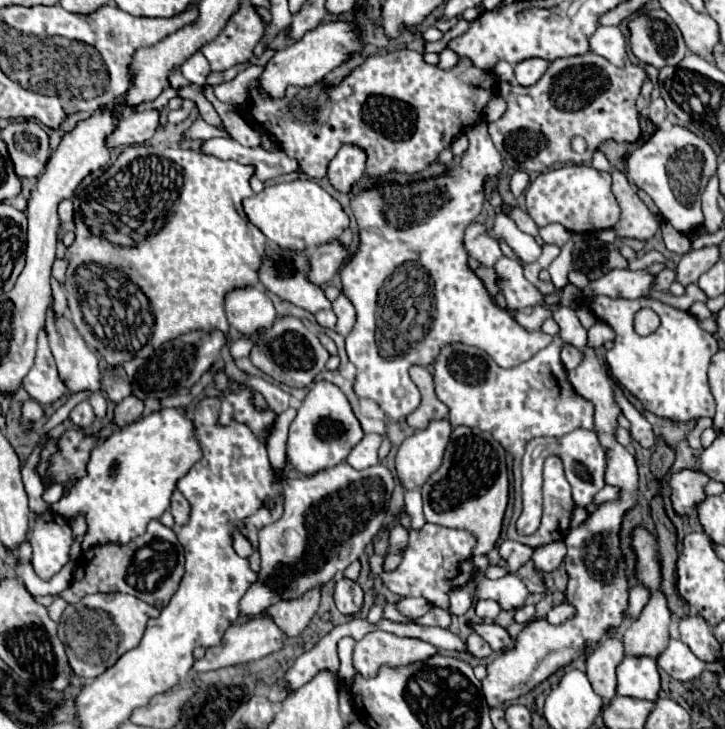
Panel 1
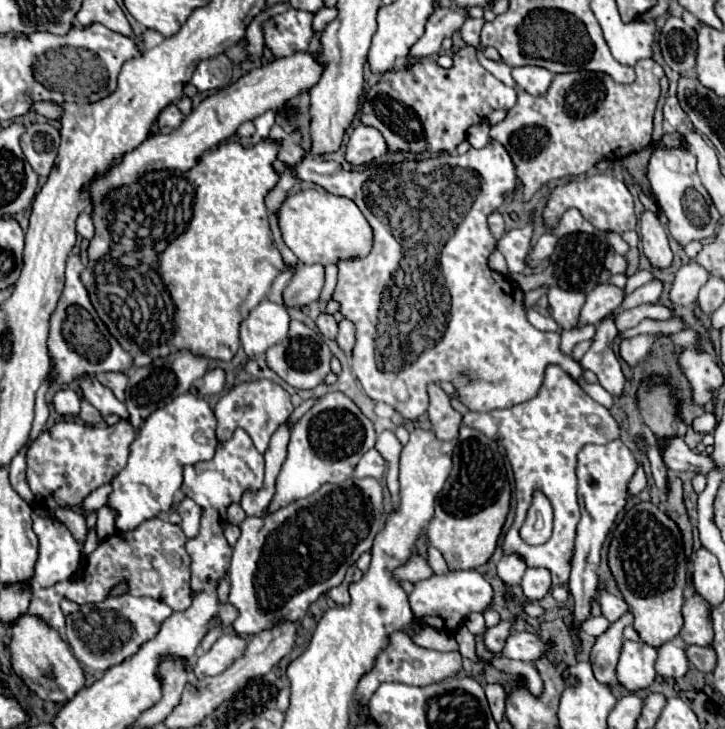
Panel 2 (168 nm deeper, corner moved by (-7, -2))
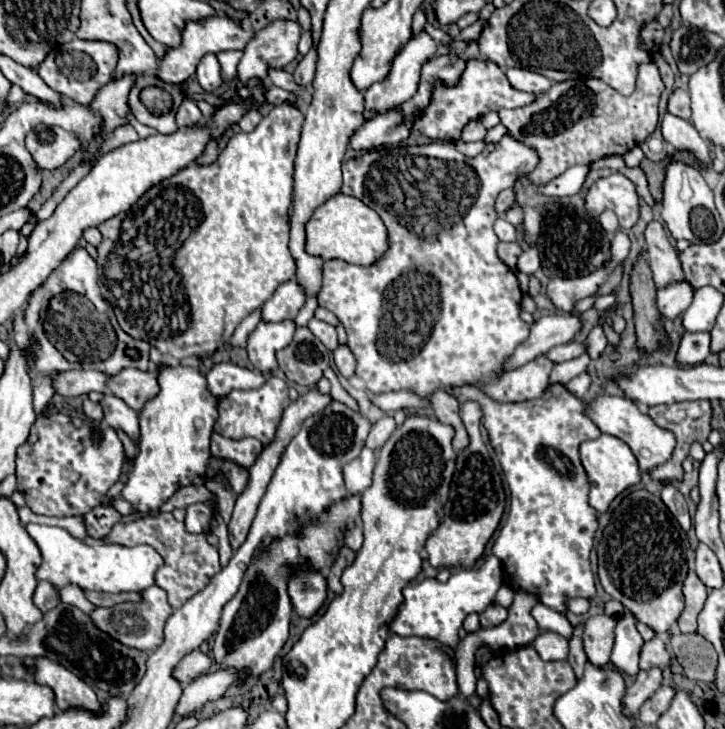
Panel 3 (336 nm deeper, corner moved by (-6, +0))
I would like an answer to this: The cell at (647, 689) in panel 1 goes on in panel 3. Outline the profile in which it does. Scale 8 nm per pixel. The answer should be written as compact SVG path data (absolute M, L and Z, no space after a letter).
M624 614L618 618L616 624L616 640L614 640L614 650L612 650L612 664L630 676L636 676L640 672L640 646L644 646L642 636L638 634L634 626L634 616Z

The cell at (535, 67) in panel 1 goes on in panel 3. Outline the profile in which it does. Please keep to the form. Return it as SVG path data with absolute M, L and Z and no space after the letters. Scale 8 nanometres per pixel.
M508 68L506 76L516 90L524 90L530 94L542 94L552 86L552 82L548 78L544 78L542 74L536 74L532 70L524 70L524 68Z

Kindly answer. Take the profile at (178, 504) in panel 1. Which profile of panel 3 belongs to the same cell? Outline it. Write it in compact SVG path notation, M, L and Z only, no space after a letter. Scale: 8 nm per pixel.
M190 504L186 508L186 530L188 532L206 532L212 518L212 508L208 504Z

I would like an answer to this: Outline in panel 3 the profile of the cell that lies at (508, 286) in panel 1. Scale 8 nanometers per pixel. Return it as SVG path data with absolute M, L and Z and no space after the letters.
M498 218L496 220L496 224L494 224L494 232L496 232L496 236L502 240L502 242L516 242L516 226L514 224L510 224L508 220L504 220L504 218Z

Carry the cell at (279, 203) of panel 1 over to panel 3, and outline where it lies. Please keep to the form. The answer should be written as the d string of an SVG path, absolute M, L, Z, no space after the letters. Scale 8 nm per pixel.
M336 194L320 204L306 222L306 250L322 260L344 260L348 264L374 264L388 248L388 234L380 216L354 196Z

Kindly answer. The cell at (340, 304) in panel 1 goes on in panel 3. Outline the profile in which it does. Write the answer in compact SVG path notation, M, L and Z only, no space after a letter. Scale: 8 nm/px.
M340 344L336 350L334 350L334 362L340 370L342 376L350 378L354 374L354 368L356 368L356 358L352 354L352 350L346 346L346 344Z

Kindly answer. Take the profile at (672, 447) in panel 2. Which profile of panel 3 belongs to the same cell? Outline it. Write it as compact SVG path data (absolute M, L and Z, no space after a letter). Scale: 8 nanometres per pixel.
M598 396L596 400L592 400L592 404L586 408L586 414L596 422L596 426L610 436L616 436L620 440L624 440L630 450L634 452L640 472L648 472L656 466L662 466L664 462L668 462L668 458L672 456L672 450L676 448L676 436L668 434L668 430L660 430L660 426L656 426L656 422L652 422L652 418L648 418L646 412L642 412L632 400L628 398L618 398L618 396Z

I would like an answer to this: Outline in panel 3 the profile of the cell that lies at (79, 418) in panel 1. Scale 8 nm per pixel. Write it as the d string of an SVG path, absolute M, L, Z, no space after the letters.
M84 400L84 404L82 404L82 408L84 408L84 414L90 418L90 420L102 420L102 408L100 408L100 404L96 404L96 402L92 402L92 400Z

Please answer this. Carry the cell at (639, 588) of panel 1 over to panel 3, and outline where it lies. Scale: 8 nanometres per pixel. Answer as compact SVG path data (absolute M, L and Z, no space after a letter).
M590 616L584 622L584 650L594 666L604 668L610 662L610 652L614 646L616 620L610 616Z

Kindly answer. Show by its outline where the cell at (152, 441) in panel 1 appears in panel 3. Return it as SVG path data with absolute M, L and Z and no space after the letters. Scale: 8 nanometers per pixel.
M166 366L160 376L160 394L146 402L144 410L140 412L140 442L138 454L132 462L132 470L128 474L128 482L124 484L122 498L132 504L134 510L156 510L160 508L178 488L194 484L196 476L202 476L208 468L210 460L210 436L214 422L218 418L216 398L206 388L206 378L190 366Z

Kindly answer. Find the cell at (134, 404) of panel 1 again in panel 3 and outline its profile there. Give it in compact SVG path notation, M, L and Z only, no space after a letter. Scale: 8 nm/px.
M66 414L40 416L26 444L18 448L16 476L18 490L24 494L32 512L44 516L80 516L104 502L106 492L118 482L124 462L124 446L112 428L102 430L92 420Z

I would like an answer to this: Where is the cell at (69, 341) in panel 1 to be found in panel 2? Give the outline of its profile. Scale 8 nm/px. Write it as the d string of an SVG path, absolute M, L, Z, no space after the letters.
M83 376L81 380L81 388L83 388L83 398L93 404L103 416L109 416L109 414L117 414L121 420L127 420L129 418L129 412L125 408L123 402L119 402L113 392L109 392L109 388L105 388L103 384L97 384L97 380L93 376Z

